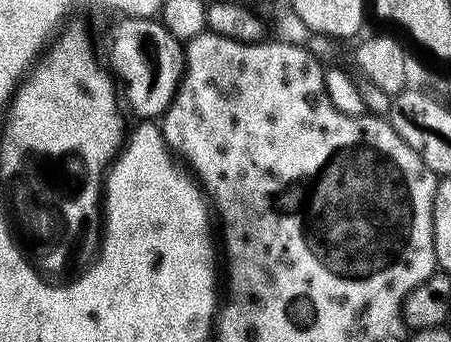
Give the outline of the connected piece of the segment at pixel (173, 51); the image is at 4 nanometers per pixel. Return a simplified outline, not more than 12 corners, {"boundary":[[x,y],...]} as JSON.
{"boundary":[[124,17],[106,65],[140,119],[160,119],[184,45],[160,19]]}

